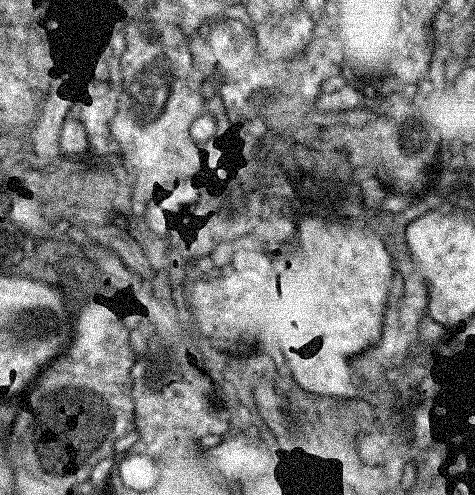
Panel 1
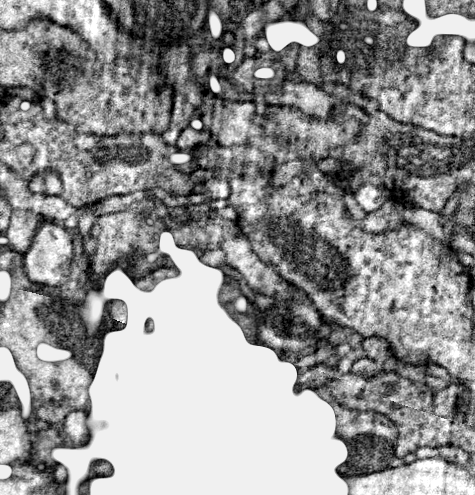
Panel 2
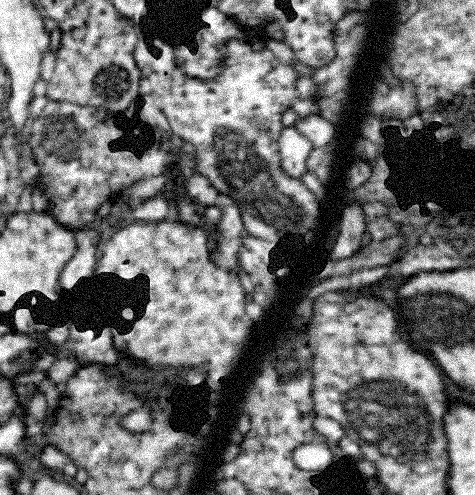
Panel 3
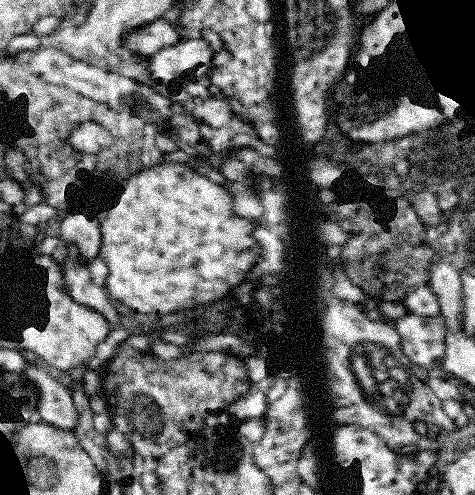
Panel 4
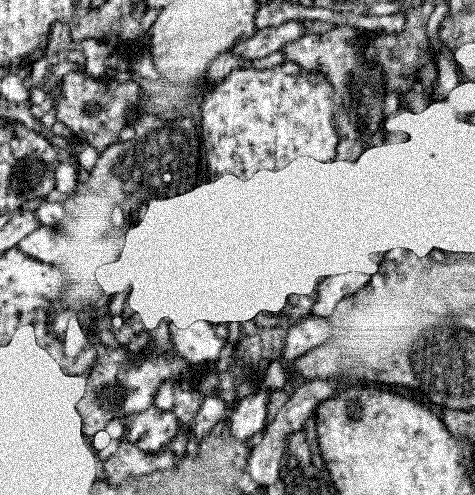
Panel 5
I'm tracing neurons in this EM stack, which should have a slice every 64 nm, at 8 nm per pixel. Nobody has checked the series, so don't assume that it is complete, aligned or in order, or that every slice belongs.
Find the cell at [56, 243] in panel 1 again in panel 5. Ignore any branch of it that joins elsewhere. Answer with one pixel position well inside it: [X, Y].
[299, 448]

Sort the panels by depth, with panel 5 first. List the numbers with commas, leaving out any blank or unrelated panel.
5, 1, 4, 3, 2

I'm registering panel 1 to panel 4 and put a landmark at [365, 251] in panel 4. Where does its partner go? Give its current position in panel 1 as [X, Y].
[98, 210]

